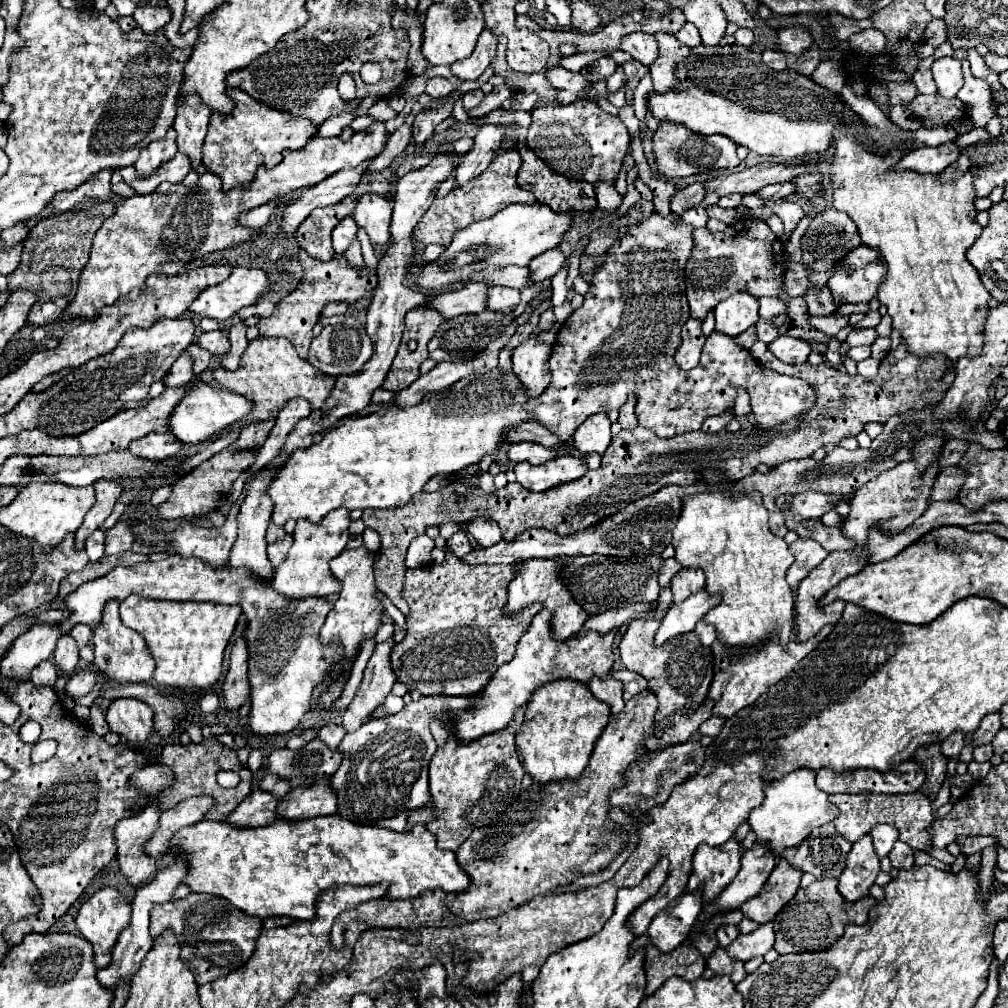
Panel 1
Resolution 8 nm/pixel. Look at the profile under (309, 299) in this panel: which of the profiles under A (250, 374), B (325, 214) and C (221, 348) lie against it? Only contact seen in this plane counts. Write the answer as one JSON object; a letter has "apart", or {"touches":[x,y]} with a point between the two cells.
{"A":{"touches":[289,341]},"B":{"touches":[314,257]},"C":"apart"}

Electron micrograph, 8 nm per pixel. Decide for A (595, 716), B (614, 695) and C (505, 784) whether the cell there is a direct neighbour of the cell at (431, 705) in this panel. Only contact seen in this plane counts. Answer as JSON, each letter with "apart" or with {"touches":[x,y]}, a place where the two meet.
{"A":{"touches":[551,681]},"B":{"touches":[597,675]},"C":{"touches":[459,739]}}

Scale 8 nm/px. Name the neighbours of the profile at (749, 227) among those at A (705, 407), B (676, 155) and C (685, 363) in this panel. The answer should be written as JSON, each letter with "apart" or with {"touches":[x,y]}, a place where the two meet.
{"A":{"touches":[684,273]},"B":"apart","C":{"touches":[695,318]}}

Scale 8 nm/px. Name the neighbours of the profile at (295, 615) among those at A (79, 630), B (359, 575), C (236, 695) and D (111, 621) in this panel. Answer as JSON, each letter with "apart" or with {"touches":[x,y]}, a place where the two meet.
{"A":{"touches":[80,623]},"B":{"touches":[331,641]},"C":{"touches":[247,665]},"D":{"touches":[103,608]}}

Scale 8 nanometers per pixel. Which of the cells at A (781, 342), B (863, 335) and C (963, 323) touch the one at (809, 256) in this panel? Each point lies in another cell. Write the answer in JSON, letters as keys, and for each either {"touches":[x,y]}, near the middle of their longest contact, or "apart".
{"A":"apart","B":"apart","C":{"touches":[851,219]}}

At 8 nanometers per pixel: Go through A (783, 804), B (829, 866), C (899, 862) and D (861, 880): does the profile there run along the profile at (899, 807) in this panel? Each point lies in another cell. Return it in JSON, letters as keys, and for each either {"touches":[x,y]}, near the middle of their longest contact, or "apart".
{"A":{"touches":[835,805]},"B":{"touches":[840,833]},"C":{"touches":[907,844]},"D":{"touches":[861,836]}}

